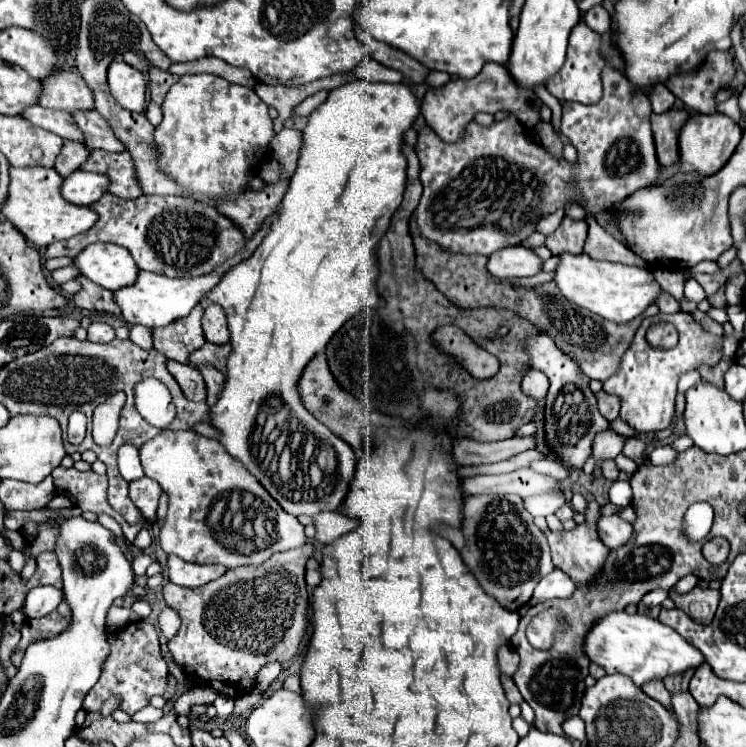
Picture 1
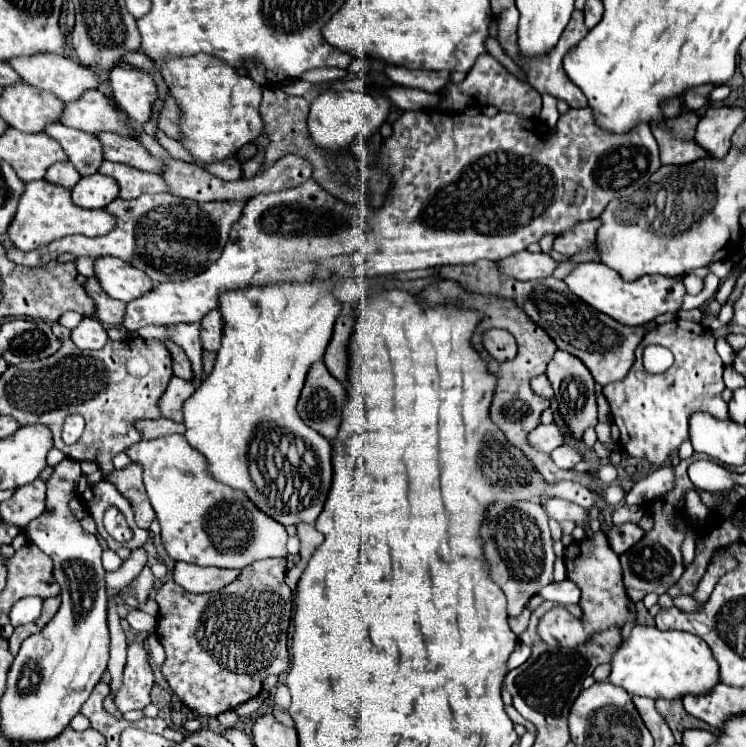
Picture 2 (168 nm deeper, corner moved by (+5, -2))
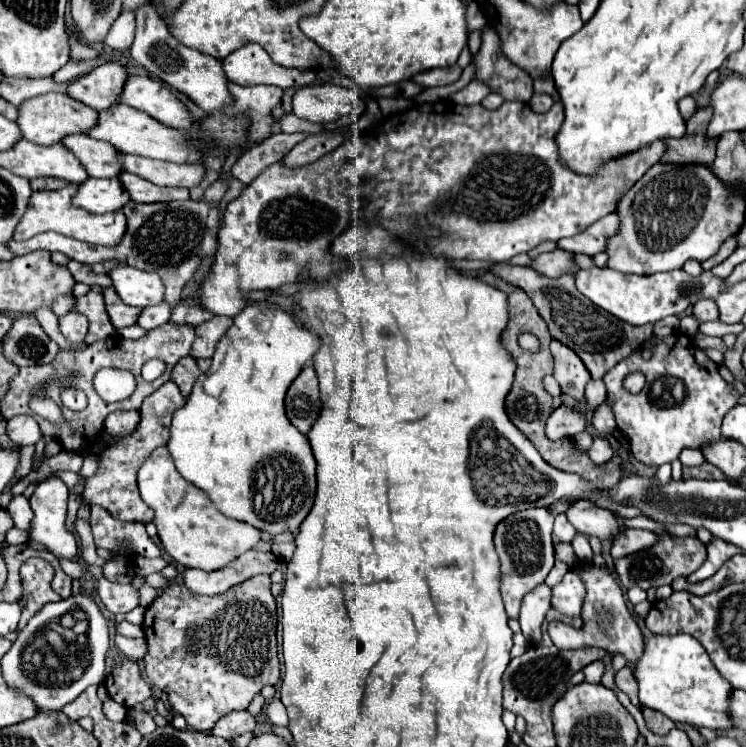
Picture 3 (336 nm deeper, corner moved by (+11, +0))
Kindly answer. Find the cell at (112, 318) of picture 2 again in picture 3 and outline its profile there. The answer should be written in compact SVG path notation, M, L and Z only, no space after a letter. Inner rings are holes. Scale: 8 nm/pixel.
M104 288L102 294L104 294L104 302L106 302L106 312L108 312L110 322L112 322L112 326L116 330L136 324L138 314L140 314L140 308L132 308L128 304L120 302L120 298L114 292L114 288Z

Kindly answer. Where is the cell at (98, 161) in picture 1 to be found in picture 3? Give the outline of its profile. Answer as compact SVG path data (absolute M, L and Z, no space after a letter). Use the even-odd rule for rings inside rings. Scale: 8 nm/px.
M120 172L118 174L120 182L124 182L124 188L130 194L130 200L134 202L170 202L170 200L186 200L188 190L186 188L166 188L166 186L156 186L136 174L130 172Z

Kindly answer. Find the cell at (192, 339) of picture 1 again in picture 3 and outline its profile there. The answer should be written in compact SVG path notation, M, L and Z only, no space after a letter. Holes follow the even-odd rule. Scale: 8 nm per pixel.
M184 356L184 358L178 360L176 368L172 370L172 380L178 384L180 392L182 392L184 396L188 396L190 390L192 390L192 386L194 386L194 382L196 382L196 378L198 378L200 374L202 374L202 372L200 372L200 368L196 366L196 360L192 360L190 356Z

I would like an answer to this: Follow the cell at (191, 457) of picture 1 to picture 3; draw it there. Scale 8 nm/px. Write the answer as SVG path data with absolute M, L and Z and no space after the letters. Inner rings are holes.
M168 446L156 448L138 470L138 476L140 496L154 510L154 524L158 528L160 542L178 564L206 572L220 570L260 542L262 532L258 528L220 514L212 500L208 500L206 492L188 484L188 480L176 472Z

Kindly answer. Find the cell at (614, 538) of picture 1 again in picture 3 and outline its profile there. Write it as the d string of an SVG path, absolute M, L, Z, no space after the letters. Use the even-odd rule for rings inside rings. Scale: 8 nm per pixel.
M622 528L612 540L612 558L622 558L642 548L650 548L656 542L656 534L642 528Z

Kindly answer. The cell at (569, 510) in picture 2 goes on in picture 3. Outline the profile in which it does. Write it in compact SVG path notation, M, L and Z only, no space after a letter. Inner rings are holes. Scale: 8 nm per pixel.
M588 500L572 502L564 514L578 532L586 536L598 536L600 540L612 538L620 528L618 518L610 510L598 508Z

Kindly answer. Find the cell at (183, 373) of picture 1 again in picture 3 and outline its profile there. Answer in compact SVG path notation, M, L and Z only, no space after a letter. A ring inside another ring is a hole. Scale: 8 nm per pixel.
M170 380L164 386L160 386L152 396L148 396L140 408L140 424L130 436L120 436L120 440L112 446L108 446L100 454L100 470L86 480L84 488L84 502L86 504L98 504L106 508L114 518L126 520L126 522L142 522L148 524L154 518L154 512L144 504L144 500L138 494L136 486L136 472L146 462L146 458L152 454L154 448L162 446L170 438L170 420L172 412L180 408L186 402L180 388Z

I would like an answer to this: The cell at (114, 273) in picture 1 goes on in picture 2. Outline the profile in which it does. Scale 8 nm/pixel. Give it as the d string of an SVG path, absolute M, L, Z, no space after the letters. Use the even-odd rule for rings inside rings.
M100 258L94 262L94 266L96 278L110 298L132 302L154 290L154 282L148 278L148 274L134 270L134 266L122 262L120 258Z

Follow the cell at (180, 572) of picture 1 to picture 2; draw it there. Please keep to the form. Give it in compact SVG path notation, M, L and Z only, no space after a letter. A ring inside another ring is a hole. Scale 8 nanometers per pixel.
M176 562L174 582L192 594L218 592L240 576L240 570L222 570L222 568L202 568L186 562Z

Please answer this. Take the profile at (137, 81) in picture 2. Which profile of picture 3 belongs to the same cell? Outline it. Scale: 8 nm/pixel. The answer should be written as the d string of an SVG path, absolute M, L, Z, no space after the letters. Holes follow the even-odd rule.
M128 76L120 92L120 102L146 112L170 128L186 130L192 124L188 110L170 92L170 88L164 82L148 76Z

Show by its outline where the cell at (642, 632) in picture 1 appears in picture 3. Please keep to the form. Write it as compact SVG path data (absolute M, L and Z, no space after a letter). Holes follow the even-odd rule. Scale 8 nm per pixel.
M654 634L644 640L644 654L628 666L638 684L638 700L642 706L660 710L674 722L690 722L692 726L706 726L714 730L730 730L728 696L730 682L726 682L710 662L704 646L688 636L660 636Z

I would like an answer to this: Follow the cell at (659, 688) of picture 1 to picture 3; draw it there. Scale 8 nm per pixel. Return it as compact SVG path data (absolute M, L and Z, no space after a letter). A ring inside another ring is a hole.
M628 666L623 667L616 673L615 682L618 688L629 696L630 701L634 706L638 708L642 706L637 696L638 687L636 681L632 676L632 670L630 670Z

